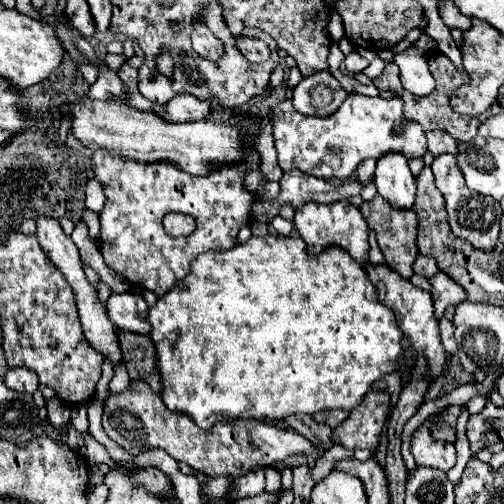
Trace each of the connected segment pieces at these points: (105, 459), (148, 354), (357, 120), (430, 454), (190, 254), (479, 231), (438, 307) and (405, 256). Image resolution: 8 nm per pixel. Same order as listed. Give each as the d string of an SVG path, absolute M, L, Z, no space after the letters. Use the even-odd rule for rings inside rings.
M84 432L82 438L84 438L84 444L88 448L88 458L86 458L88 464L108 464L110 468L116 468L116 462L106 454L106 448L102 444L98 444L88 432Z
M120 330L118 332L118 340L120 340L120 348L124 352L124 364L126 370L130 374L130 380L144 380L154 392L160 392L160 380L158 380L158 372L156 368L156 360L154 360L154 344L150 342L148 336L138 334L138 332L126 332Z
M350 94L342 108L326 118L314 118L314 116L302 116L294 110L290 100L282 100L274 108L274 138L276 138L276 150L278 150L278 162L282 170L298 168L306 174L330 180L340 178L346 180L354 174L356 166L366 160L380 156L386 156L390 152L398 152L408 160L424 158L426 154L426 134L424 130L408 122L404 126L404 134L394 134L394 128L402 124L402 100L394 98L368 98L362 94Z
M442 412L428 416L420 424L420 428L412 434L412 454L414 454L416 464L440 468L440 470L448 472L456 462L456 448L452 442L434 440L434 436L430 436L430 424L436 424L440 416L442 416Z
M246 146L248 158L244 164L238 166L222 166L220 170L208 174L208 176L190 176L182 170L178 170L170 162L138 162L122 156L112 156L110 152L98 150L92 154L92 168L96 178L104 184L106 192L106 204L100 214L100 252L106 260L106 264L118 272L122 278L126 278L130 284L142 286L146 290L152 290L156 296L164 296L176 282L182 280L190 272L192 260L208 250L230 250L236 246L236 236L244 224L250 222L250 206L254 204L254 196L244 190L244 174L252 168L260 166L260 156L254 148ZM168 212L186 212L194 216L198 228L190 236L178 236L172 238L162 228L162 218Z
M454 154L438 156L432 164L432 170L436 176L438 190L446 198L448 222L450 222L450 230L454 232L454 236L466 240L468 244L472 244L474 248L478 248L482 252L492 252L496 238L498 238L498 230L500 230L500 216L502 216L500 204L496 200L482 198L476 192L470 192L466 188L466 182L462 180L462 172L458 172L458 162L456 162Z
M436 272L430 278L432 284L432 300L434 300L434 316L440 320L444 316L444 310L448 306L456 306L466 300L466 292L462 290L460 284L450 280L450 276Z
M374 196L372 200L366 200L360 204L360 214L364 216L364 220L368 222L370 230L376 232L376 240L378 246L386 258L386 264L398 272L404 278L410 278L412 272L412 262L418 256L418 246L416 246L416 228L418 228L418 218L414 210L396 210L392 208L386 200L382 200L382 196Z

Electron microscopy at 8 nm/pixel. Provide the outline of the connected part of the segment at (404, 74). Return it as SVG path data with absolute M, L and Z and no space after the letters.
M410 46L408 50L396 54L396 64L400 68L400 80L402 86L412 92L414 96L426 96L434 88L434 78L428 72L428 60L424 52L418 52L418 48Z

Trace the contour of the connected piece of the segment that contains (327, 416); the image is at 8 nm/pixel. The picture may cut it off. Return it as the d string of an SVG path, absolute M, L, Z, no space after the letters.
M322 410L322 412L316 412L314 414L314 420L324 422L324 424L336 428L338 424L342 424L342 420L346 420L348 414L350 414L348 410Z

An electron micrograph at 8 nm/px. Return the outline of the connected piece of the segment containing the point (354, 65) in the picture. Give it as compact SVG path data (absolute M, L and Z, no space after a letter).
M350 52L346 58L344 58L344 64L346 64L346 70L350 74L358 74L362 72L366 66L368 66L368 60L362 58L358 52Z

